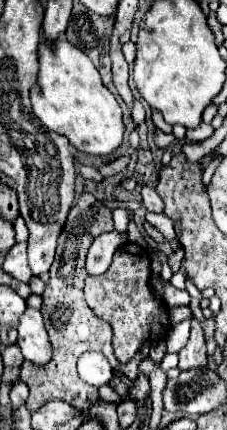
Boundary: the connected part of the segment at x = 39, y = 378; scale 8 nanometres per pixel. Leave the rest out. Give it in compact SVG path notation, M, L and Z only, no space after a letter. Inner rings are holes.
M83 191L77 205L69 211L67 223L59 235L57 255L55 255L55 261L53 261L51 271L49 271L51 279L43 291L41 313L45 317L45 329L49 333L49 341L53 347L51 363L35 365L31 361L25 361L21 365L21 379L29 387L27 409L31 413L35 413L37 409L41 409L45 403L49 403L53 399L65 401L71 407L75 407L77 411L89 409L95 403L99 403L99 389L83 383L75 371L75 363L81 357L81 353L101 351L107 357L112 368L121 371L131 381L137 378L140 361L149 355L150 346L144 345L128 364L118 364L113 347L111 347L111 337L113 337L111 327L103 319L99 319L85 301L85 295L83 295L83 287L85 287L85 279L87 279L85 255L87 255L87 251L95 239L95 235L91 231L93 225L103 225L103 231L113 231L113 215L111 215L111 209L103 207L95 199L93 193Z

